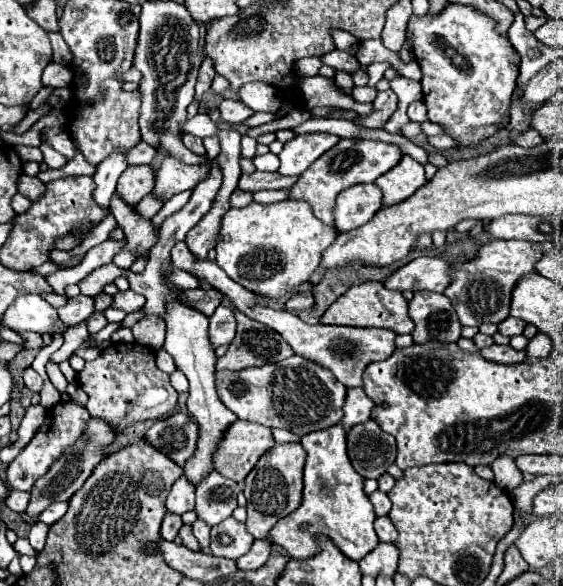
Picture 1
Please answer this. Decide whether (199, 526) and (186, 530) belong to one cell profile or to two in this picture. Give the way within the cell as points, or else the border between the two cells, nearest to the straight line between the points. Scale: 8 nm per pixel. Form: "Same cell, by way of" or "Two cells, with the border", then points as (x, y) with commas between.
Two cells, with the border (192, 525), (194, 536), (196, 537), (196, 540), (198, 540), (199, 545), (203, 548), (203, 550)

